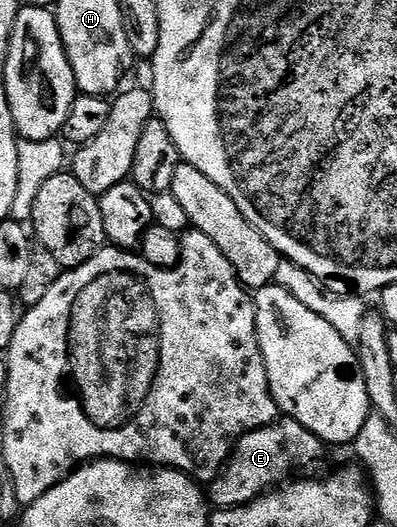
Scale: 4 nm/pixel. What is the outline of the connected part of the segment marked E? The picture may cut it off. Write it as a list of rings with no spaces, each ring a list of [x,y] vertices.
[[[280,416],[271,425],[246,433],[219,476],[209,485],[209,501],[216,510],[235,509],[256,501],[264,493],[282,486],[292,476],[291,469],[307,469],[323,457],[325,443],[313,431],[301,427],[292,417]]]

